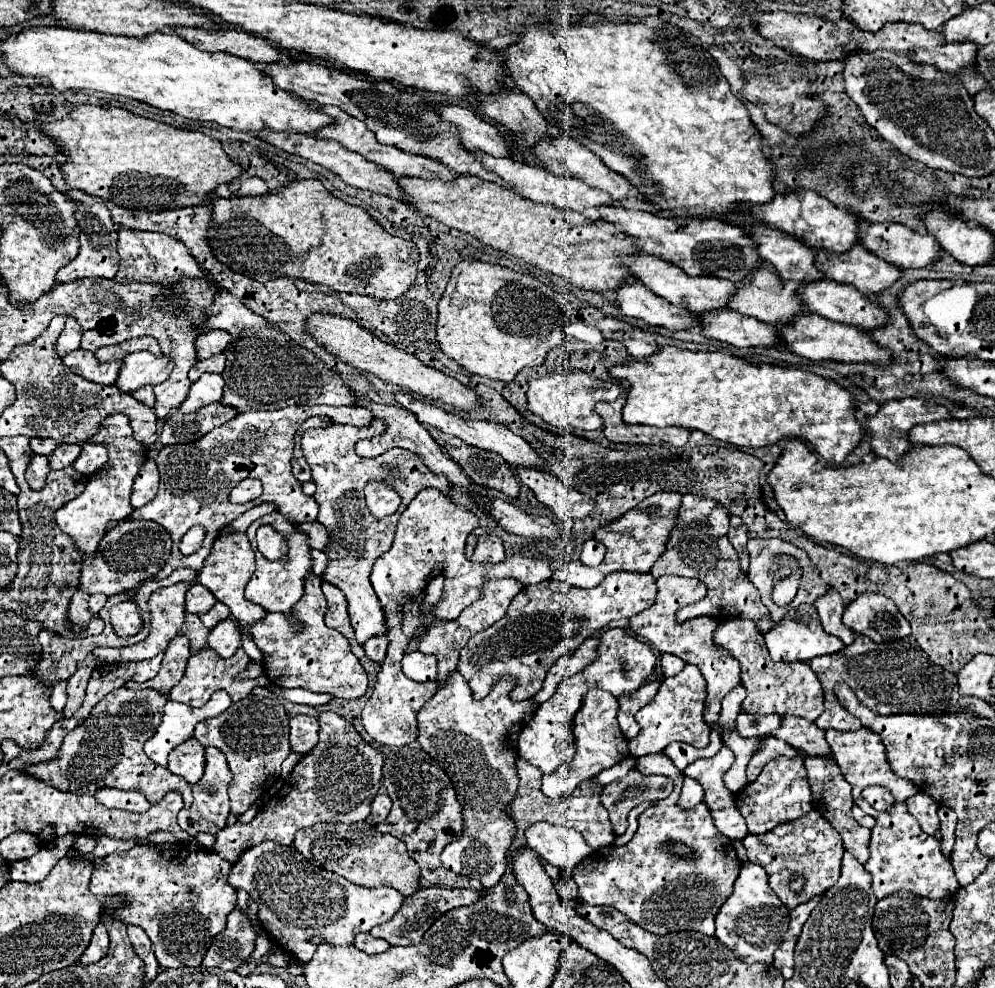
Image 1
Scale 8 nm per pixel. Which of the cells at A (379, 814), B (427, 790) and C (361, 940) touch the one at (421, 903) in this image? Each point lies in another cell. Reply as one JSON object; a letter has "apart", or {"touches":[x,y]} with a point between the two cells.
{"A":"apart","B":{"touches":[452,888]},"C":{"touches":[380,938]}}

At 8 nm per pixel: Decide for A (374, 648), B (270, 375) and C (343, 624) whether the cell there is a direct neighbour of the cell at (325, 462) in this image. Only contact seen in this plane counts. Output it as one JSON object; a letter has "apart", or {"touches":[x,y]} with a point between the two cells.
{"A":{"touches":[373,636]},"B":"apart","C":{"touches":[346,610]}}

